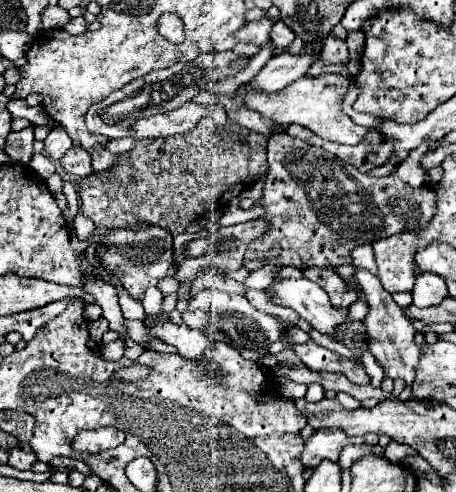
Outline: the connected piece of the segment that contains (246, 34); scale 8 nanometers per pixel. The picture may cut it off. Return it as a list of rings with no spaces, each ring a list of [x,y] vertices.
[[[258,19],[252,23],[246,23],[242,29],[238,29],[238,33],[234,33],[234,39],[240,43],[254,43],[254,45],[264,45],[270,37],[270,29],[272,29],[272,21],[268,19]]]

